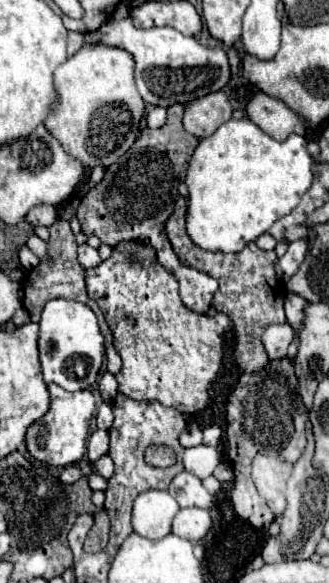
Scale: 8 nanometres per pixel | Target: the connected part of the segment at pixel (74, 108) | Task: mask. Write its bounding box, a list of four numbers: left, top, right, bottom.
[45,45,145,167]

